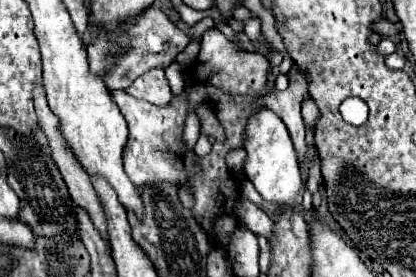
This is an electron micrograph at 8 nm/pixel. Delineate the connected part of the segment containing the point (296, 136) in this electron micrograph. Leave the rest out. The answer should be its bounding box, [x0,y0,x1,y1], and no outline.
[261,65,309,163]

